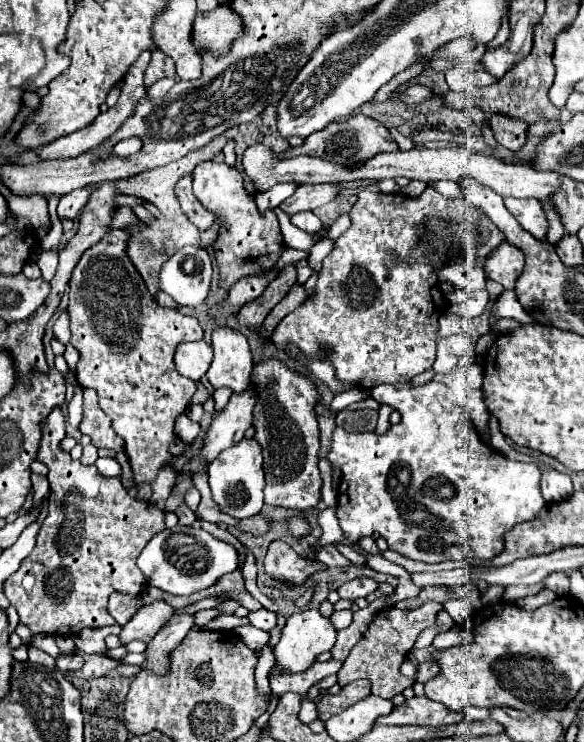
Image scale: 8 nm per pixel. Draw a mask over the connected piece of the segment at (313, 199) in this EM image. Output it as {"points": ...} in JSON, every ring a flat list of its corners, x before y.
{"points":[[331,183,331,185,299,185,297,191,287,197,279,207,293,215,293,213,299,213,299,211,313,211,325,203,329,203,335,193,339,193,339,189]]}

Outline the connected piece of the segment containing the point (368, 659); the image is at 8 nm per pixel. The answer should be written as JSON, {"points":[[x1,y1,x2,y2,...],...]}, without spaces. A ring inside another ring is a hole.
{"points":[[429,601,413,611,399,611,395,607,381,609,373,617,373,621,367,627,367,631,363,633,363,637,357,641,357,645,349,651,347,659,343,661,343,667,337,673,337,683,341,687,345,687,347,683,351,683,355,679,367,679,371,683,371,695,377,695,383,699,393,699,403,689,411,687,413,679,401,675,399,665,411,651,419,633,435,623,435,617,441,609,443,609,443,605,435,603,435,601]]}

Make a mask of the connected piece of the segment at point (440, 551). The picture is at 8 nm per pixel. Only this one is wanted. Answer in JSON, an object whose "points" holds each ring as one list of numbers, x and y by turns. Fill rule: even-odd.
{"points":[[429,381,423,387,411,387,409,383,393,383,393,385,377,385,371,389,373,399,377,399,377,403,387,403,393,405,399,413,401,413,401,423,395,427,389,427,385,433,349,433,341,427,335,429,333,433,333,441,331,441,331,449,327,459,337,465,343,471,339,489,337,489,337,519,339,519,339,527,343,531,343,541,339,541,341,545,347,547,355,547,359,545,359,539,369,537,373,533,379,533,381,537,385,537,387,545,391,551,397,551,399,555,413,559,413,561,423,561,423,563,441,563,441,561,463,561,463,559,493,559,497,553,501,553,503,547,503,535,505,531,509,531,509,527,513,527,515,523,527,521,537,517,537,513,541,511,541,507,545,507,545,499,541,495,541,471,531,465,531,463,519,463,519,461,511,461,507,457,503,457,501,453,497,453,495,449,491,449,475,431,473,423,469,423,467,419,463,419,461,415,461,407,455,405,449,397,447,397,447,387,443,383,437,381]]}

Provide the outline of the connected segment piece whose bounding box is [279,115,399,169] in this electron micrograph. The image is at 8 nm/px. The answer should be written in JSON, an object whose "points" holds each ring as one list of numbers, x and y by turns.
{"points":[[351,115,347,119,329,123,325,129,305,137,301,147,289,147,285,153,279,155,279,159,291,159,295,155,313,155,313,157,337,163,339,167,353,169,353,167,365,163,367,159,371,159,377,153,397,151,397,149,399,147,397,147,395,139,391,137,391,133,389,133,389,129,385,125,381,125,379,121,375,121,371,117,365,117,365,115]]}

